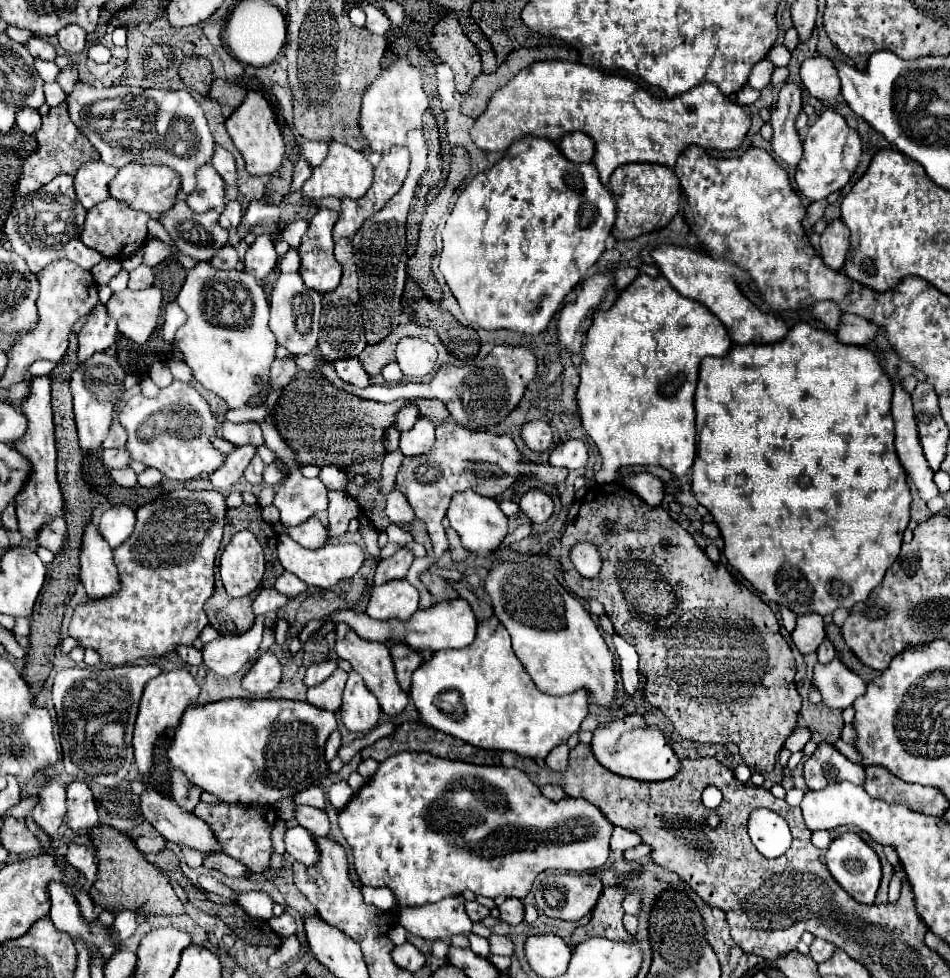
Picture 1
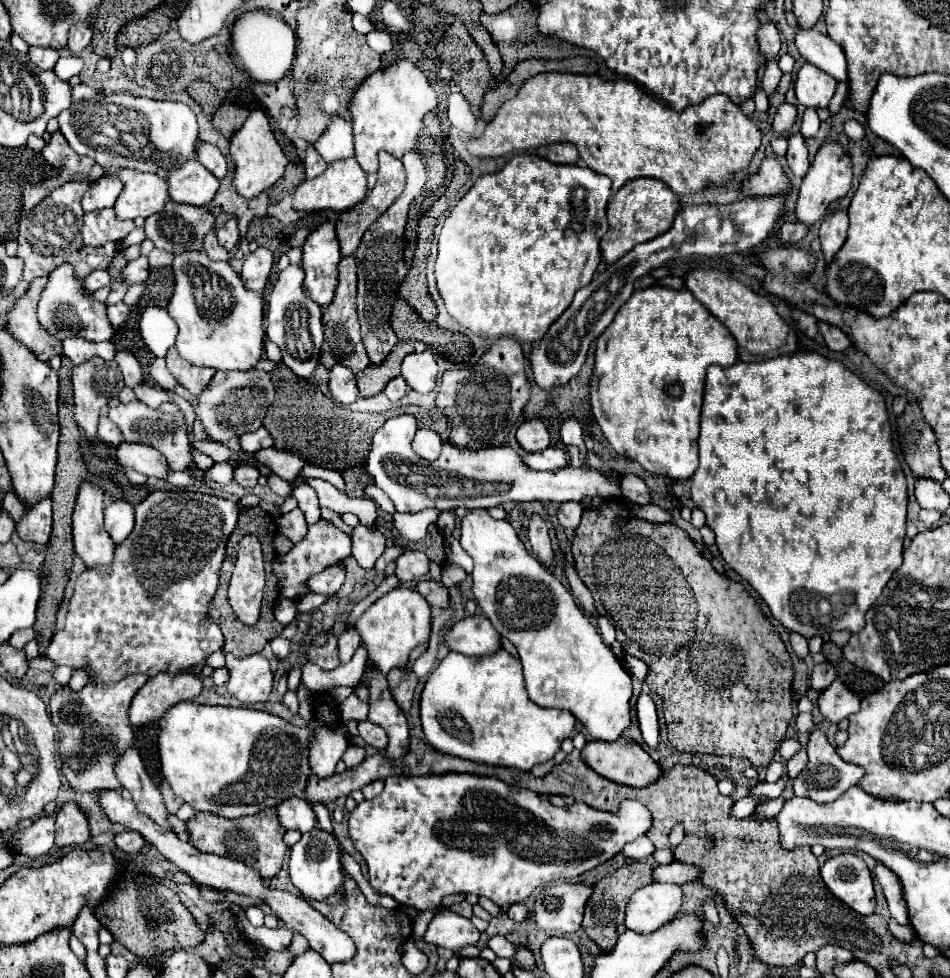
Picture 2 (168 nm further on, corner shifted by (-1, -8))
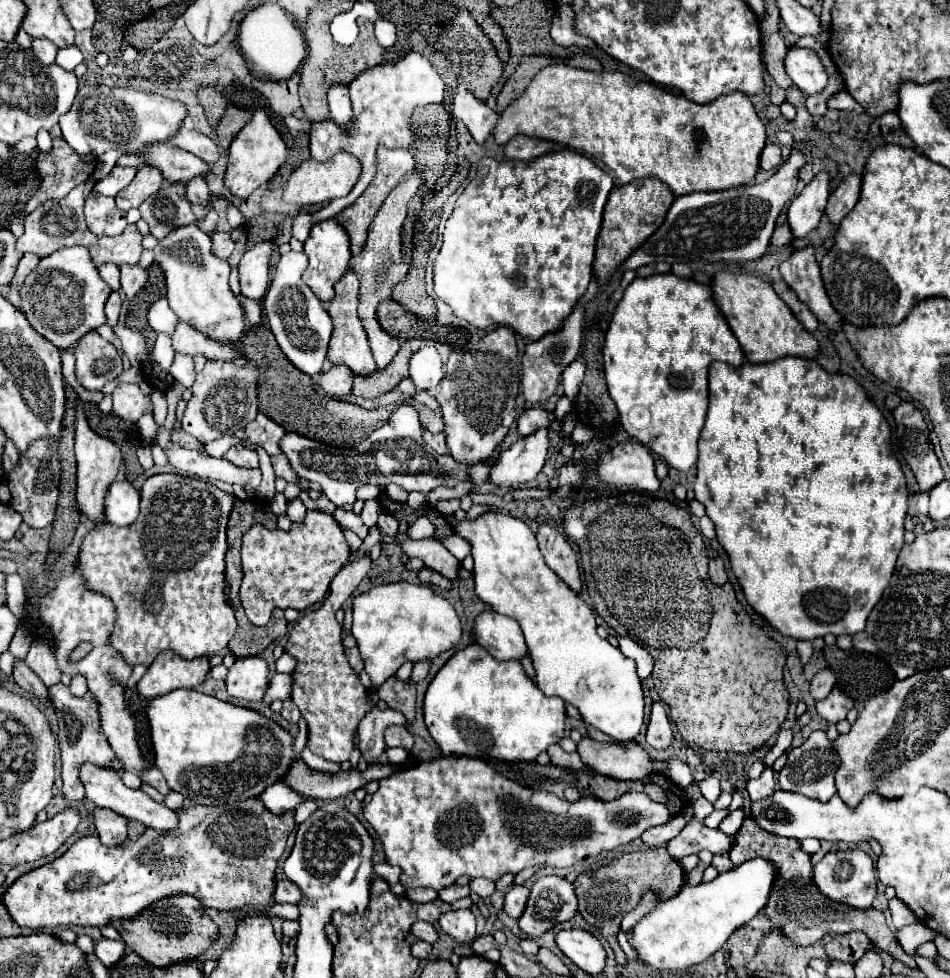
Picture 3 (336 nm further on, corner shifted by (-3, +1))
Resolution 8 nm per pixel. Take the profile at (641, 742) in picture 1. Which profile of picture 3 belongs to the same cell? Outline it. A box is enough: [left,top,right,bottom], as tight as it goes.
[578,737,652,779]

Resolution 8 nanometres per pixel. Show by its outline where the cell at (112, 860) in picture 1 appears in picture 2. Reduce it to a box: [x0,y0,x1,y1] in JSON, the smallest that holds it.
[96,874,206,960]

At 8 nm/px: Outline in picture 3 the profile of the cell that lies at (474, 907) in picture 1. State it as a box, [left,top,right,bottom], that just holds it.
[438,885,470,903]

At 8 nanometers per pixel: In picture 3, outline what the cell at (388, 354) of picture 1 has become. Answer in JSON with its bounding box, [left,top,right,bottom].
[354,367,408,399]

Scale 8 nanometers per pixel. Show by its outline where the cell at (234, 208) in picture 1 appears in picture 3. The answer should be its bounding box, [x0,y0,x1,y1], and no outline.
[212,231,234,259]

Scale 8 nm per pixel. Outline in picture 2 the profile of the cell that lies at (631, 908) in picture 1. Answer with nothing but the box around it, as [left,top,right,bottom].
[626,884,682,934]

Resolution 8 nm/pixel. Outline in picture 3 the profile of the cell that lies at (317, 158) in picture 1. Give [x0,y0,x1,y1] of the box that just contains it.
[328,85,352,129]

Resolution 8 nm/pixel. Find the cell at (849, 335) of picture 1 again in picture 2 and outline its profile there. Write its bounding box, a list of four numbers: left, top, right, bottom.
[818,322,852,352]

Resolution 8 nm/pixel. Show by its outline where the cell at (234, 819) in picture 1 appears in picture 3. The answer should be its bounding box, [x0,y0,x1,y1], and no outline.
[2,799,294,929]

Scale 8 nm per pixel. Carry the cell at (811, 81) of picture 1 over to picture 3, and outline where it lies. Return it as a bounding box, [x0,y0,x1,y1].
[786,49,828,95]

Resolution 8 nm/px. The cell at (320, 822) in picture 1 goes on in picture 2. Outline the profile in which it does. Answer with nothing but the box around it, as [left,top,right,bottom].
[276,798,316,832]

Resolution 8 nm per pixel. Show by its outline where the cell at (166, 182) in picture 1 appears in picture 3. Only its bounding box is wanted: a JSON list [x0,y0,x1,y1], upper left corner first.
[116,167,162,211]

